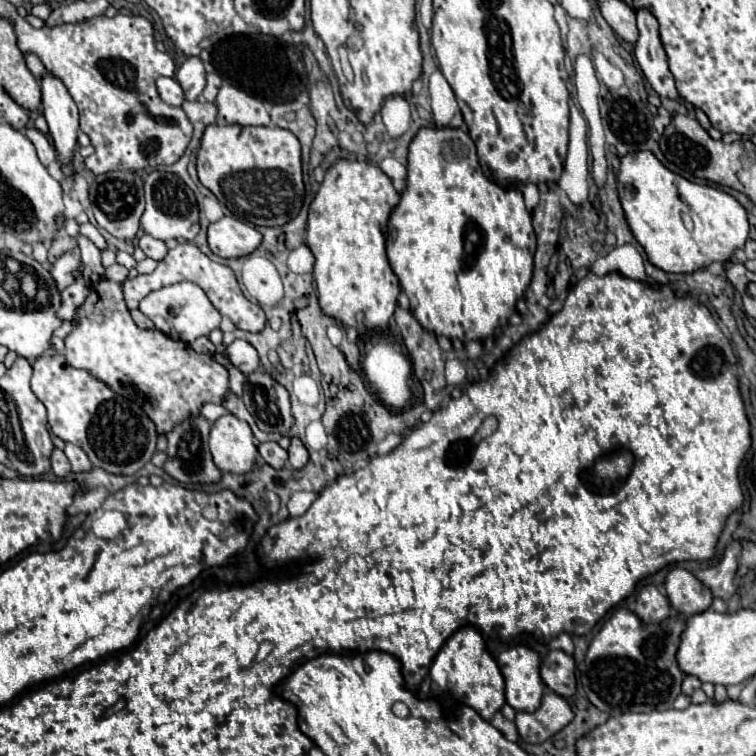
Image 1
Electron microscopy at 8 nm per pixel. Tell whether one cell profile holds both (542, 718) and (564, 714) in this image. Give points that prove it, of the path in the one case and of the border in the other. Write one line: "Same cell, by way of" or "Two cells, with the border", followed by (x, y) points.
Same cell, by way of (553, 710)

